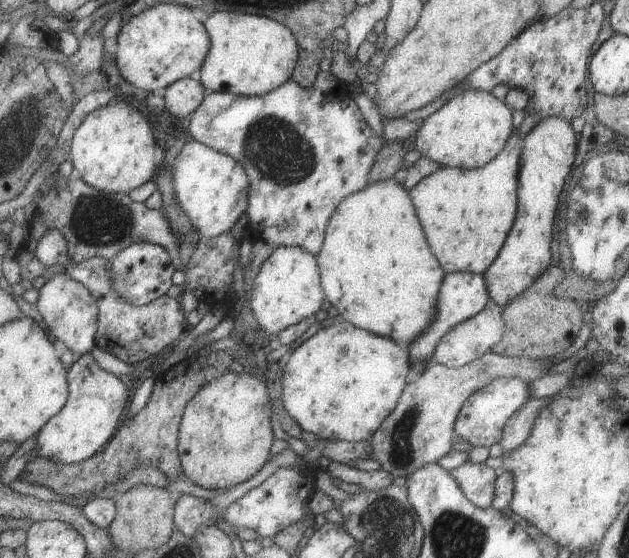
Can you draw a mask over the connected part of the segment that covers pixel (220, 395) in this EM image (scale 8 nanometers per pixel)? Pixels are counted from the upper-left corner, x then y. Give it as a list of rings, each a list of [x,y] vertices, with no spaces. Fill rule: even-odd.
[[[226,371],[200,386],[182,410],[177,450],[182,472],[194,485],[218,491],[234,487],[258,473],[270,457],[270,396],[260,376]]]

